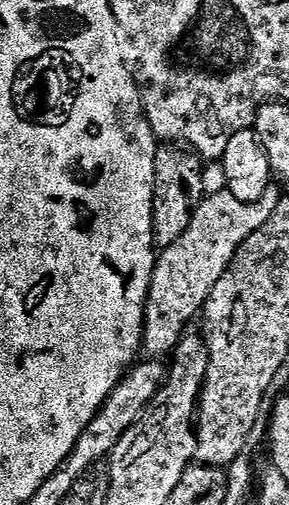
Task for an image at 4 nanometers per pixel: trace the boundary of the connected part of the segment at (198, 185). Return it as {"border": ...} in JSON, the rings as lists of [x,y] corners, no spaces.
{"border":[[[180,144],[157,145],[150,183],[152,200],[152,233],[157,247],[163,248],[178,240],[186,230],[192,212],[202,197],[204,174],[200,171],[201,159],[191,149]]]}

